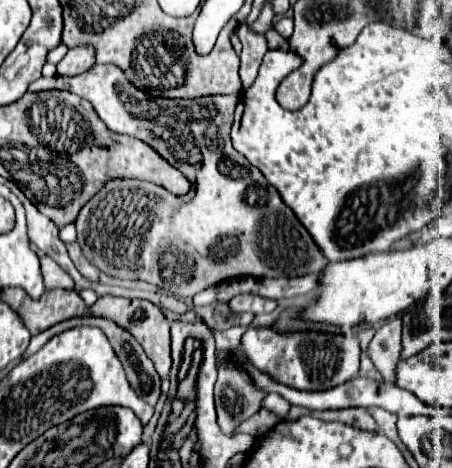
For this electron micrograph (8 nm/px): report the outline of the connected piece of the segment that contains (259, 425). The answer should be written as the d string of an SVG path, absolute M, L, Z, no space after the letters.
M261 409L259 413L255 413L253 417L249 417L247 421L243 421L237 429L237 433L249 433L249 435L261 435L263 431L271 429L277 421L281 421L279 417L275 417L273 413Z

